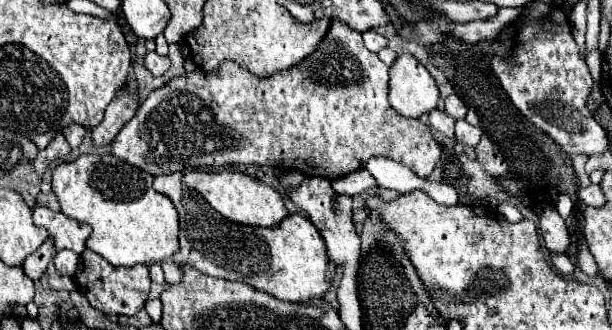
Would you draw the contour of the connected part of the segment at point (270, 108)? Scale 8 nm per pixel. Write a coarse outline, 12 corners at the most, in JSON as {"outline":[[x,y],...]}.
{"outline":[[332,19],[256,77],[224,61],[142,101],[110,153],[152,175],[268,165],[332,181],[442,151]]}

